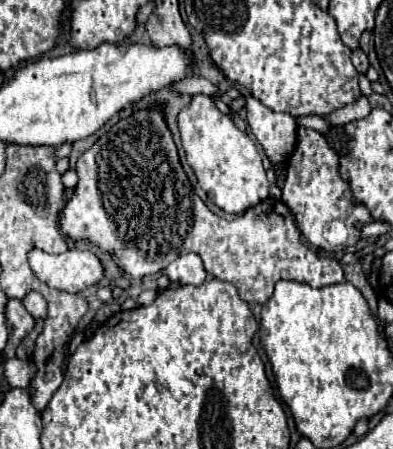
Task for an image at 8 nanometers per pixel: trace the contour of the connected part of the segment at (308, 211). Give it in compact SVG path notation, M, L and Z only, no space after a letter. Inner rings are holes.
M299 128L297 130L297 146L293 154L287 160L287 176L281 186L281 200L291 208L295 214L297 226L301 234L317 248L337 252L351 248L361 238L361 228L365 224L371 224L371 212L363 202L355 202L355 196L351 194L351 186L347 186L347 180L339 174L339 154L329 146L323 134L311 130L311 128ZM325 230L347 230L347 240L339 246L333 246L325 240Z

